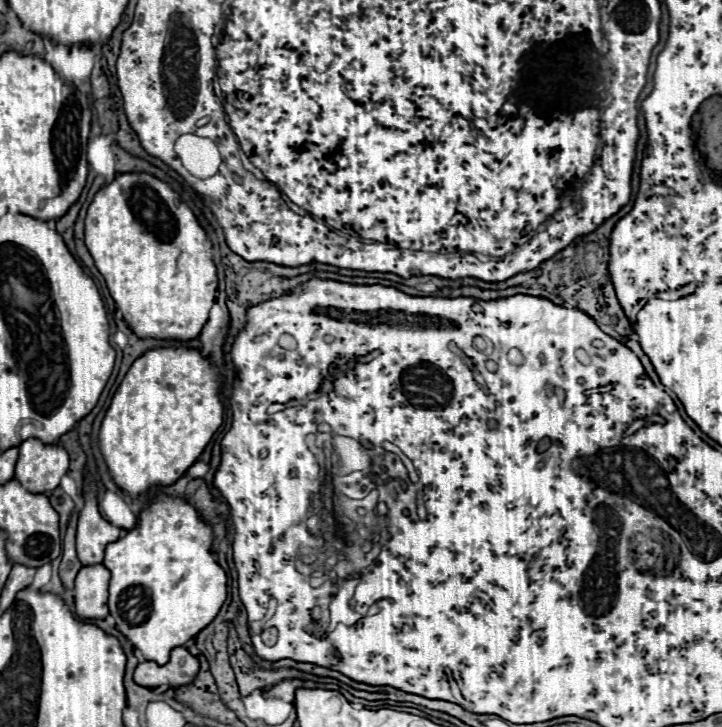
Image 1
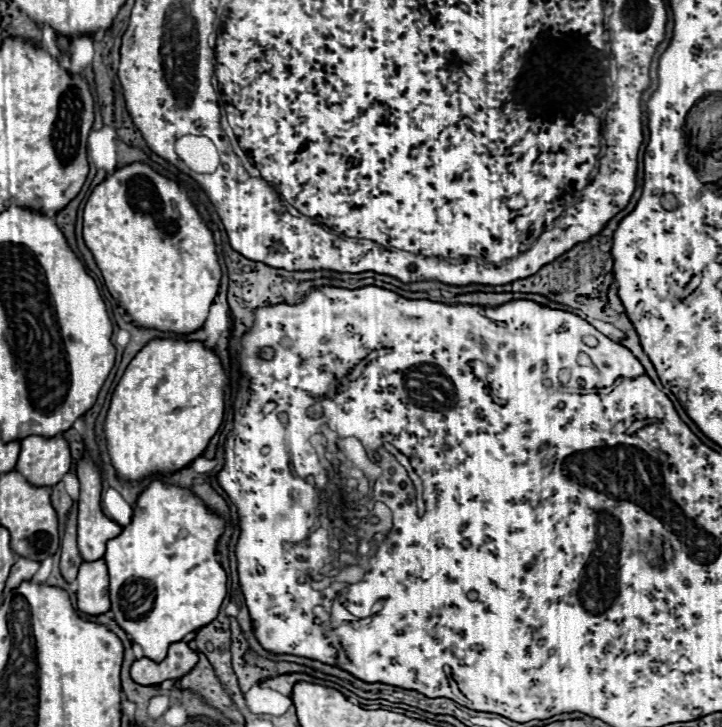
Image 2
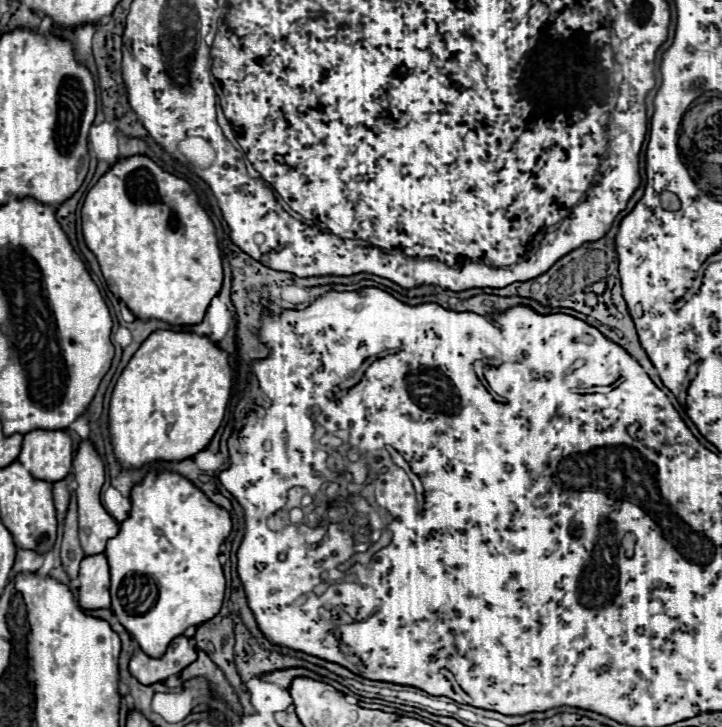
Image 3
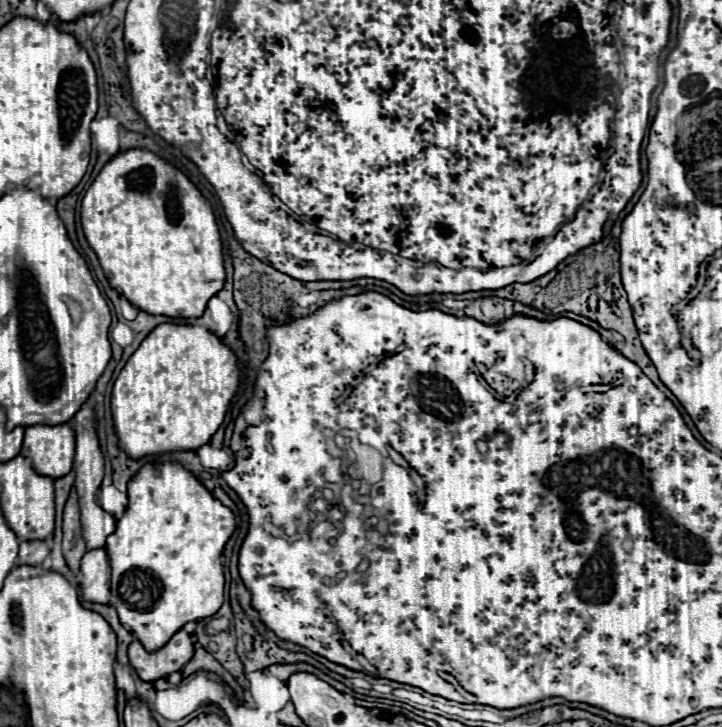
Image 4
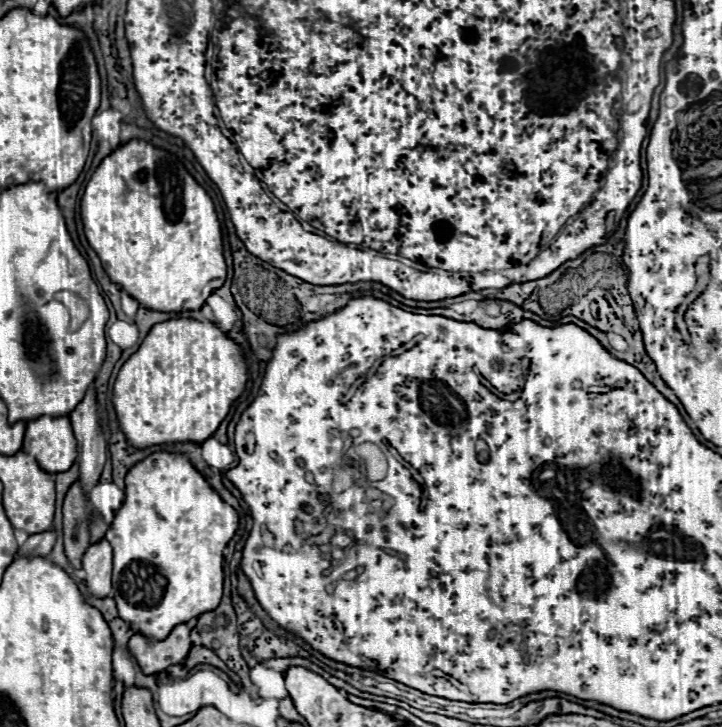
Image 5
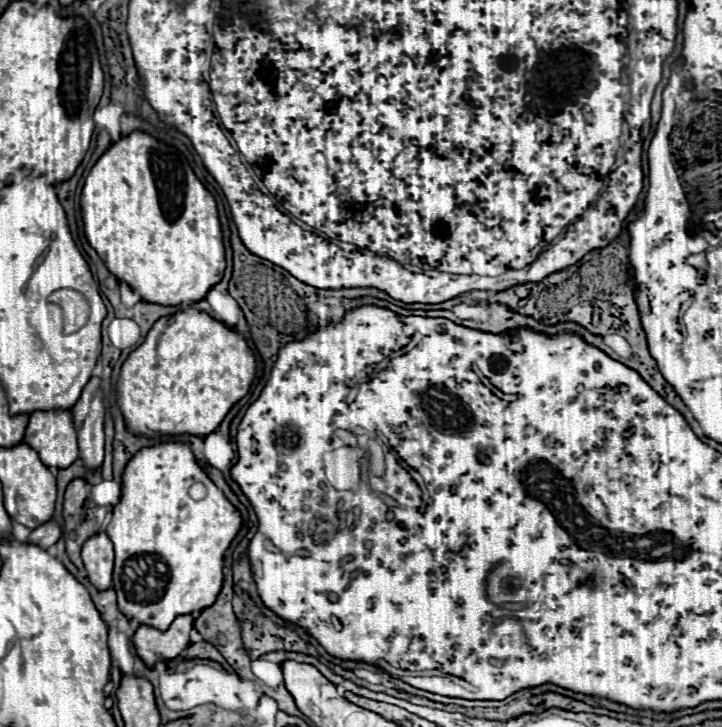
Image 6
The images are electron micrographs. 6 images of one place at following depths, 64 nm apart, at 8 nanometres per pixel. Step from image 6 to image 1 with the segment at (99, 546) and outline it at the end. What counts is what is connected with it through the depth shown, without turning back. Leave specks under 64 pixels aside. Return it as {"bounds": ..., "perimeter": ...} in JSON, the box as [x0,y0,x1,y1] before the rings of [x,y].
{"bounds":[74,566,110,620],"perimeter":[[[84,566],[76,576],[74,604],[78,618],[104,620],[108,616],[108,580],[110,572],[98,566]]]}

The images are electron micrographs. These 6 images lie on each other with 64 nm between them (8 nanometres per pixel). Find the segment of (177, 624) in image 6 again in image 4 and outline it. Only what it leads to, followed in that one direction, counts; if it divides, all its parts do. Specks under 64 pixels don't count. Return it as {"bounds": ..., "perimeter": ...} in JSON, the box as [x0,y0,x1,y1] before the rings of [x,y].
{"bounds":[128,630,194,682],"perimeter":[[[178,630],[158,652],[146,652],[140,642],[132,642],[128,654],[130,666],[136,670],[140,680],[154,682],[158,678],[166,678],[174,672],[180,672],[184,664],[192,660],[194,644],[188,632]]]}

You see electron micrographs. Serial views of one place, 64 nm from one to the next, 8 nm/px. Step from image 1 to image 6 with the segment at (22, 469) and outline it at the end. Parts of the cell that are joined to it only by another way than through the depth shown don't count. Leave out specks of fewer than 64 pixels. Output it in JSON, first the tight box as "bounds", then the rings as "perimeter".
{"bounds":[24,410,78,470],"perimeter":[[[72,410],[34,412],[30,416],[24,442],[38,452],[40,460],[50,470],[68,468],[78,458]]]}

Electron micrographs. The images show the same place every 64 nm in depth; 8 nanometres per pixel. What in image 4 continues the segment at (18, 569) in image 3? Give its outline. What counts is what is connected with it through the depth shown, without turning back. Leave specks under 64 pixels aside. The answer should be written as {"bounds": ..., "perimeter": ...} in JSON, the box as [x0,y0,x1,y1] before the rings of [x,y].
{"bounds":[16,542,50,566],"perimeter":[[[22,542],[16,566],[40,566],[44,558],[50,554],[48,542]]]}

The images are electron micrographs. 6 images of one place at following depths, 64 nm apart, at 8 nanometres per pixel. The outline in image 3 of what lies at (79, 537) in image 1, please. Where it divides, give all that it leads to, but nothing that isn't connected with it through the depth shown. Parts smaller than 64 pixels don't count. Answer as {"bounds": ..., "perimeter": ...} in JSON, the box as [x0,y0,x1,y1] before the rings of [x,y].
{"bounds":[74,440,120,556],"perimeter":[[[82,440],[78,454],[74,458],[74,476],[78,480],[78,524],[80,524],[80,542],[82,542],[82,550],[86,556],[94,556],[94,554],[102,554],[106,548],[106,542],[110,538],[114,538],[114,534],[118,534],[120,524],[104,510],[104,506],[100,504],[100,490],[104,484],[104,464],[100,460],[100,456],[96,454],[96,450],[92,448],[92,444],[88,440]]]}

